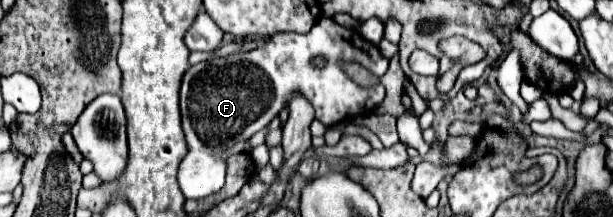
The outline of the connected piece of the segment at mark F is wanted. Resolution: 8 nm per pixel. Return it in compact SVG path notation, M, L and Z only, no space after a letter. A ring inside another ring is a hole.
M322 16L306 34L280 32L250 52L212 58L190 66L182 78L180 90L182 130L188 144L188 154L178 170L180 190L184 196L198 200L214 194L214 180L210 180L210 160L214 160L214 152L210 152L210 148L228 148L234 144L232 140L242 138L240 134L254 136L270 124L296 90L312 102L316 120L324 126L332 126L348 118L352 120L362 116L364 110L370 114L384 100L384 86L382 82L368 88L358 86L342 68L348 62L364 66L378 78L382 78L388 70L388 60L380 54L378 46L362 40L356 30L344 28L332 18ZM318 54L326 58L326 66L322 70L310 64L310 60Z

